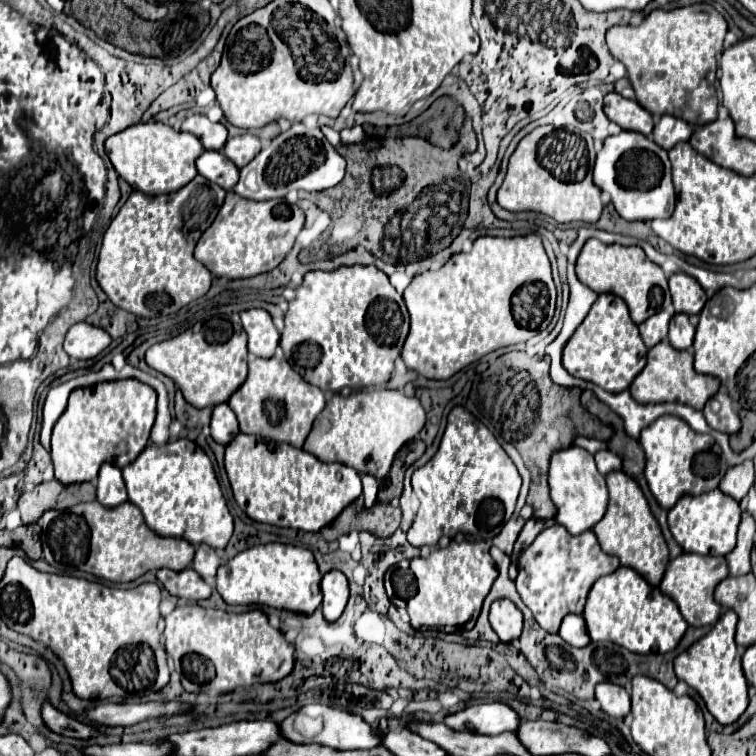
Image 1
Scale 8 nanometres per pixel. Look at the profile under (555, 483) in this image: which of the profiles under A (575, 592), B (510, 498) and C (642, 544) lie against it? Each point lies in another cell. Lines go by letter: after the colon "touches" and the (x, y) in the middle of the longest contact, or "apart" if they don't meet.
A: touches (570, 533)
B: apart
C: touches (607, 503)

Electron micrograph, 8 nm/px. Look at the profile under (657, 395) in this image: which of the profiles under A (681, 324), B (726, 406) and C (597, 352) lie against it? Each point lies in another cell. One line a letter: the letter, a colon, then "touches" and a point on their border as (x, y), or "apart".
A: touches (674, 346)
B: touches (710, 397)
C: touches (641, 370)

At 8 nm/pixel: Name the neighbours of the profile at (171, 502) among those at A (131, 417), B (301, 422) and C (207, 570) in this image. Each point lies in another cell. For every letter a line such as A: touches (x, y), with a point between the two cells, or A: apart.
A: touches (134, 459)
B: apart
C: touches (209, 545)

